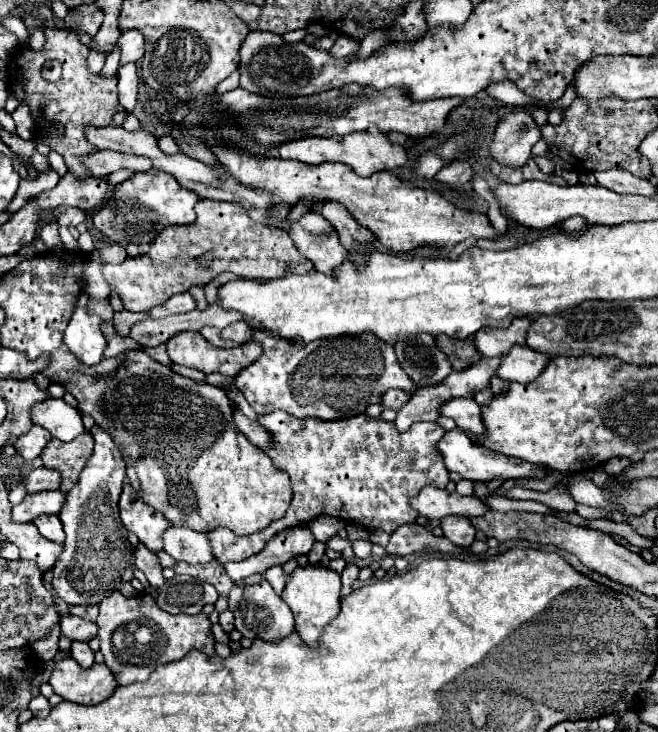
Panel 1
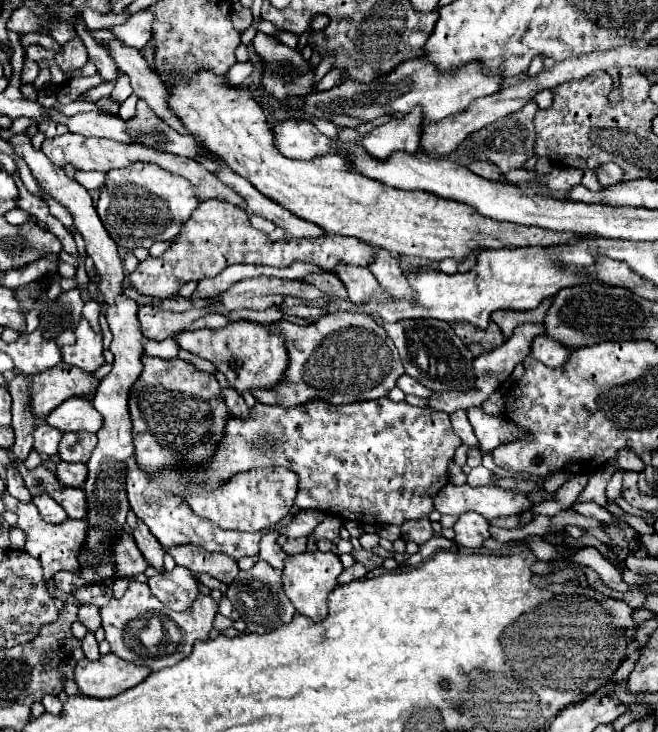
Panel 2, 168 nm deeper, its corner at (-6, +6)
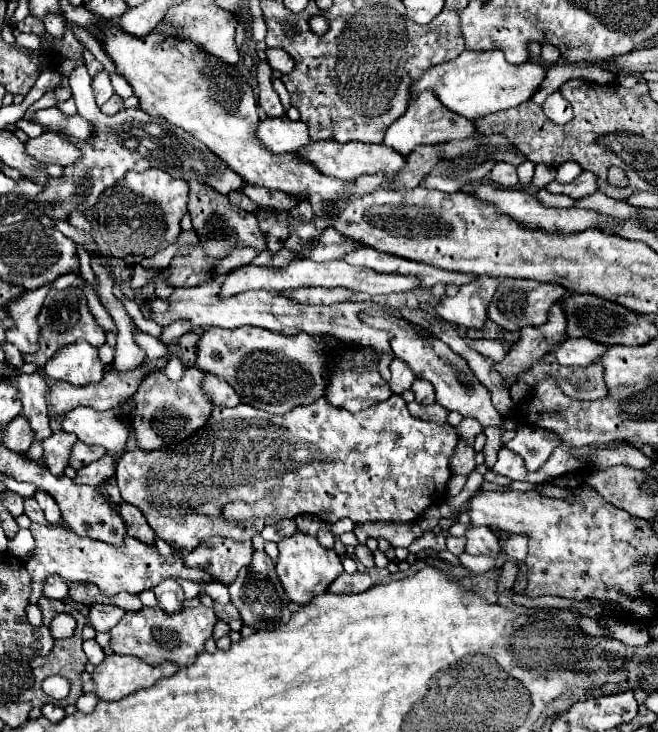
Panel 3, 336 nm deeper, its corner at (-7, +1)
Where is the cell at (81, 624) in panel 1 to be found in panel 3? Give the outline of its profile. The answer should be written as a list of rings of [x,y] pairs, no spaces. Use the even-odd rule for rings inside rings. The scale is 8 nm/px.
[[[93,604],[89,608],[89,624],[97,630],[97,632],[109,632],[121,618],[123,618],[125,610],[117,608],[117,606],[109,606],[109,604]]]

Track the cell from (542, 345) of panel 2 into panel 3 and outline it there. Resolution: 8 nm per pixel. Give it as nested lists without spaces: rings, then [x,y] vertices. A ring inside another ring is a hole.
[[[567,338],[559,348],[553,350],[553,356],[563,366],[583,366],[597,362],[607,352],[609,346],[599,346],[599,342],[591,342],[589,338]]]

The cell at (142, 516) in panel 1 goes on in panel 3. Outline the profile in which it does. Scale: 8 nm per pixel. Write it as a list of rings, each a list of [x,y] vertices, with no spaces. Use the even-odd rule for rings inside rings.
[[[393,394],[389,400],[385,402],[379,402],[367,410],[361,410],[361,412],[347,412],[343,408],[335,408],[327,402],[327,398],[319,398],[317,402],[309,404],[309,406],[297,406],[295,410],[287,412],[285,416],[275,416],[275,414],[269,414],[265,410],[257,410],[253,406],[247,406],[247,404],[239,404],[235,408],[213,408],[213,412],[209,414],[209,420],[207,424],[197,430],[193,436],[185,438],[181,444],[175,444],[175,446],[165,446],[167,450],[151,450],[151,452],[145,452],[145,450],[139,450],[139,448],[133,448],[133,450],[127,450],[119,460],[117,460],[117,472],[115,472],[115,480],[117,480],[117,486],[121,490],[121,498],[133,506],[137,506],[149,526],[155,530],[155,534],[159,538],[163,538],[171,548],[175,550],[195,550],[201,540],[205,536],[227,536],[227,538],[235,538],[235,540],[247,540],[247,538],[253,538],[255,534],[259,534],[263,530],[263,526],[267,524],[273,524],[273,522],[279,522],[283,518],[295,518],[299,514],[315,514],[319,516],[323,522],[337,522],[337,520],[343,520],[343,518],[349,518],[353,520],[355,524],[363,524],[363,522],[375,522],[375,520],[385,520],[385,522],[415,522],[417,516],[421,516],[421,512],[425,508],[429,508],[431,504],[439,502],[445,498],[447,494],[447,482],[451,478],[451,470],[449,470],[449,458],[455,450],[459,442],[459,436],[455,432],[453,426],[449,424],[435,424],[435,422],[425,422],[425,420],[419,420],[419,418],[413,418],[407,410],[407,404],[401,396]],[[263,494],[273,494],[273,502],[275,502],[275,514],[273,518],[253,518],[253,522],[227,522],[227,518],[223,518],[223,506],[227,506],[227,502],[257,502]]]

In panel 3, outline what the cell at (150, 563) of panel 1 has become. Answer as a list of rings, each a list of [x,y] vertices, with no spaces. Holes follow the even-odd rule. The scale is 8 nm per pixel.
[[[121,502],[119,504],[119,512],[121,512],[121,516],[123,516],[125,524],[127,524],[127,534],[129,536],[133,536],[133,538],[137,538],[137,540],[141,540],[141,542],[145,542],[149,546],[155,544],[153,542],[155,532],[151,530],[151,526],[147,524],[147,520],[143,518],[143,514],[135,506],[131,506],[127,502]]]

